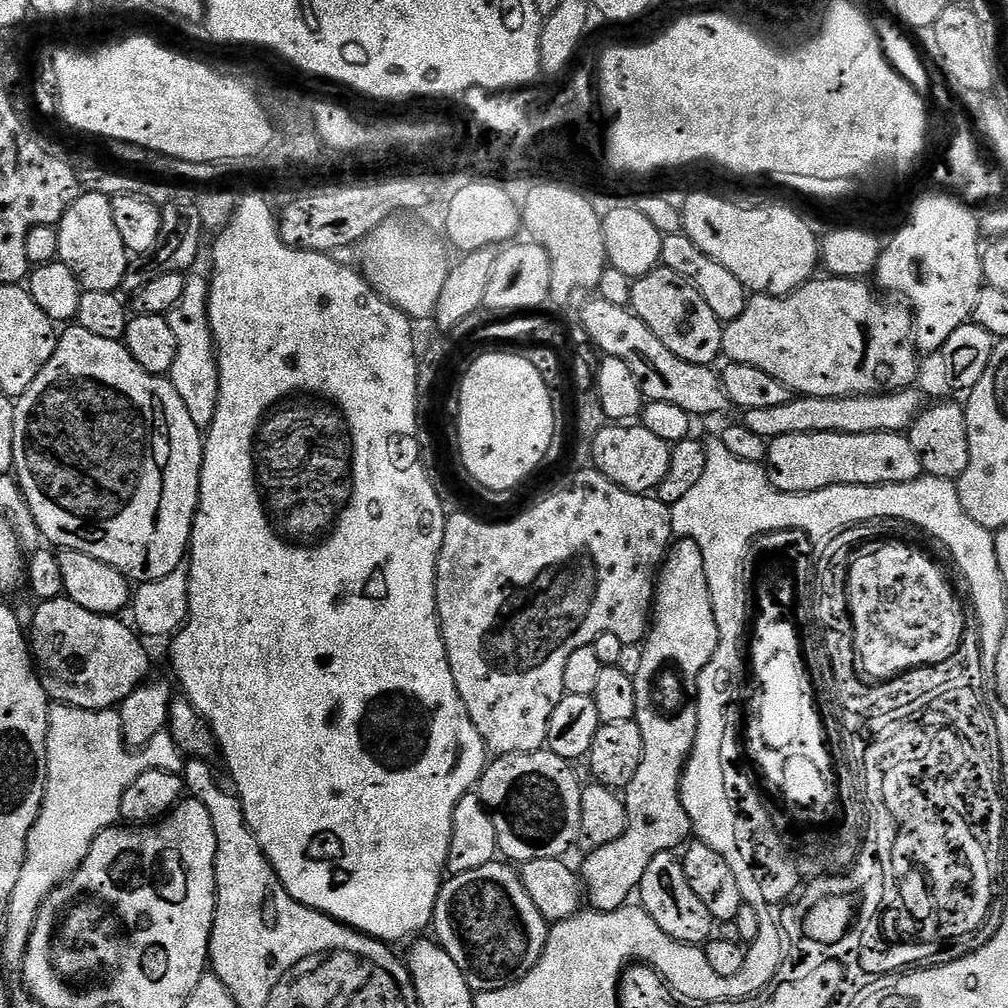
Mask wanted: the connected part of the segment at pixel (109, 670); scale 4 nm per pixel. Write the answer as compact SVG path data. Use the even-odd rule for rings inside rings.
M61 598L45 600L35 605L36 613L30 624L30 647L36 672L40 675L42 686L49 701L57 704L71 704L73 708L85 708L91 712L103 712L119 706L139 684L149 679L152 664L148 661L145 641L138 635L135 627L126 625L116 616L94 614L78 606L78 602Z

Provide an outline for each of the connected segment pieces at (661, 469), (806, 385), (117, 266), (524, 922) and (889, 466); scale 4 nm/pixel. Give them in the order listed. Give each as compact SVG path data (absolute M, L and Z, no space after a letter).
M628 422L609 423L592 440L591 463L595 471L610 478L610 482L622 486L622 490L627 492L655 493L662 478L666 478L666 470L670 470L671 457L671 447L662 438L658 438L658 434L650 434L650 430Z
M829 275L828 280L820 279L809 280L788 296L753 295L746 310L742 310L738 318L725 323L723 355L729 356L727 359L733 364L754 366L762 370L762 374L778 378L778 382L802 396L870 396L901 392L903 388L913 387L917 383L918 357L913 313L903 303L885 298L871 283L864 284L868 282L863 279L834 275Z
M92 192L80 195L60 220L58 250L59 263L74 270L74 274L80 279L81 289L90 292L116 292L123 285L130 269L130 253L122 242L122 234L118 234L117 223L114 222L112 197Z
M493 862L486 866L478 866L478 870L470 870L466 874L448 876L438 894L434 917L434 929L436 928L436 933L434 933L435 939L446 950L446 954L450 954L450 958L454 958L454 962L458 962L458 970L462 970L462 974L466 974L468 985L472 988L473 993L476 994L502 990L506 986L516 984L522 978L526 978L526 974L530 974L530 970L534 970L538 958L542 958L544 947L548 941L549 927L549 921L544 920L538 910L538 906L534 906L534 898L530 898L530 894L526 894L526 886L522 886L519 871L508 862Z
M898 432L786 434L769 443L766 467L770 482L783 492L813 492L839 484L901 484L920 479L924 472L907 435Z

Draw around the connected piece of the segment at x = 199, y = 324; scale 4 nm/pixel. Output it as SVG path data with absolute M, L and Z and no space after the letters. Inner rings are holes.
M189 275L182 298L166 313L170 330L174 330L174 338L178 338L178 358L174 360L170 379L174 390L178 390L178 398L186 402L190 418L194 418L201 430L211 428L220 397L220 362L208 321L208 286L209 281L205 277L203 280L200 276Z

